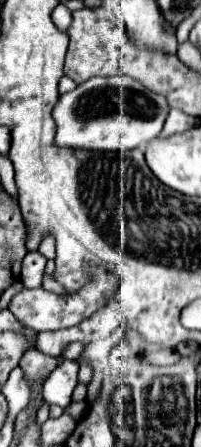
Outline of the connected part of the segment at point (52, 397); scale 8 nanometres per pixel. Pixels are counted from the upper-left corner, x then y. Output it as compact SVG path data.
M62 359L50 377L44 381L44 399L48 405L62 405L64 409L72 403L72 391L78 383L78 363Z

